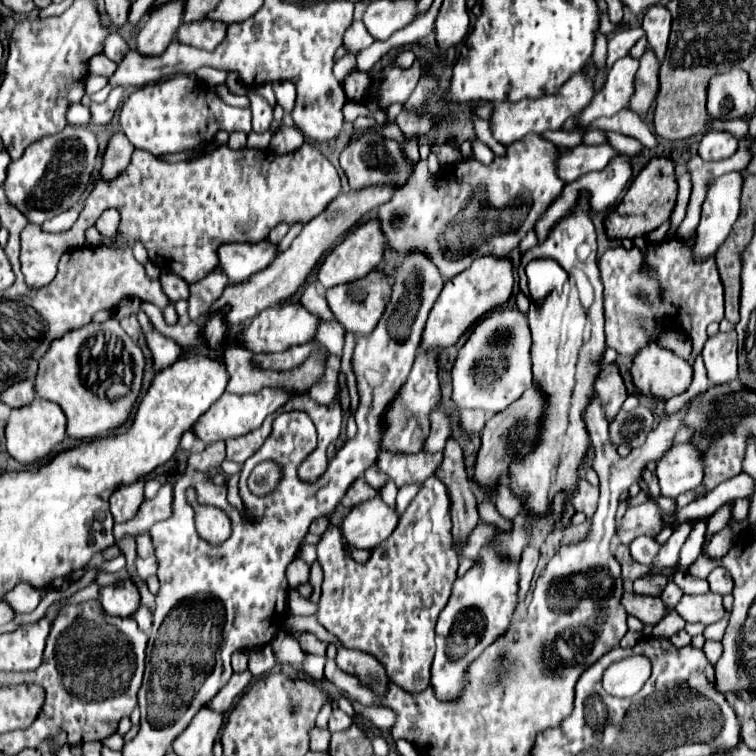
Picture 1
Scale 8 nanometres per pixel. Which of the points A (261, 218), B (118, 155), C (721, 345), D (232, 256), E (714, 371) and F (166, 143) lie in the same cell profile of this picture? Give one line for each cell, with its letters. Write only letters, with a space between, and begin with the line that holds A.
A
B
C E
D
F

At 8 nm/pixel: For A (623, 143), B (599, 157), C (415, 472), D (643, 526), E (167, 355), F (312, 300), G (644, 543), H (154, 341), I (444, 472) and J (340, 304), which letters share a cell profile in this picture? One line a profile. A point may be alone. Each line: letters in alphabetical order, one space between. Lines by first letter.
A
B
C
D
E H
F
G
I
J

